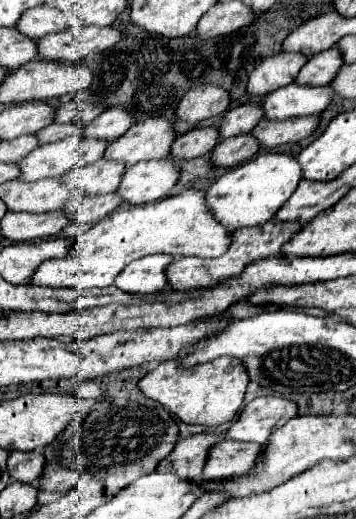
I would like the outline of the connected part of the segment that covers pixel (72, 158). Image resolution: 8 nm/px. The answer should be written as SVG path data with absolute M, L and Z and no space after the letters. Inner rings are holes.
M68 136L60 142L42 144L32 150L24 160L18 162L22 182L36 182L42 178L58 178L74 166L86 166L102 158L106 148L104 140L90 138L90 144L84 136ZM90 150L90 154L88 154Z

